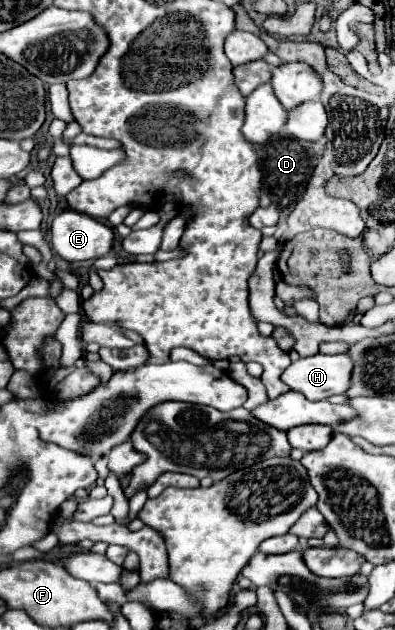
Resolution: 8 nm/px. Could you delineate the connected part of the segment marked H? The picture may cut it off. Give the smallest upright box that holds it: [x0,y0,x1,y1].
[282,355,352,401]

